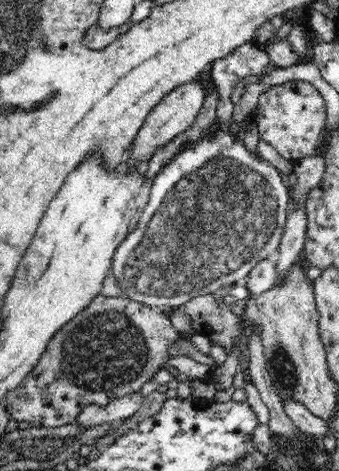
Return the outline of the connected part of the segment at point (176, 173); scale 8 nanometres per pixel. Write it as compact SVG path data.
M253 41L241 44L231 54L213 62L210 78L215 92L219 94L216 120L221 120L221 126L225 126L212 137L205 136L176 154L152 180L147 207L137 218L134 231L115 251L109 272L117 278L119 286L125 291L125 298L160 310L183 306L191 298L213 294L225 284L243 283L259 261L269 258L278 250L289 213L287 187L283 185L278 169L264 159L257 160L228 130L233 114L230 99L235 84L242 78L263 75L270 69L267 51Z

